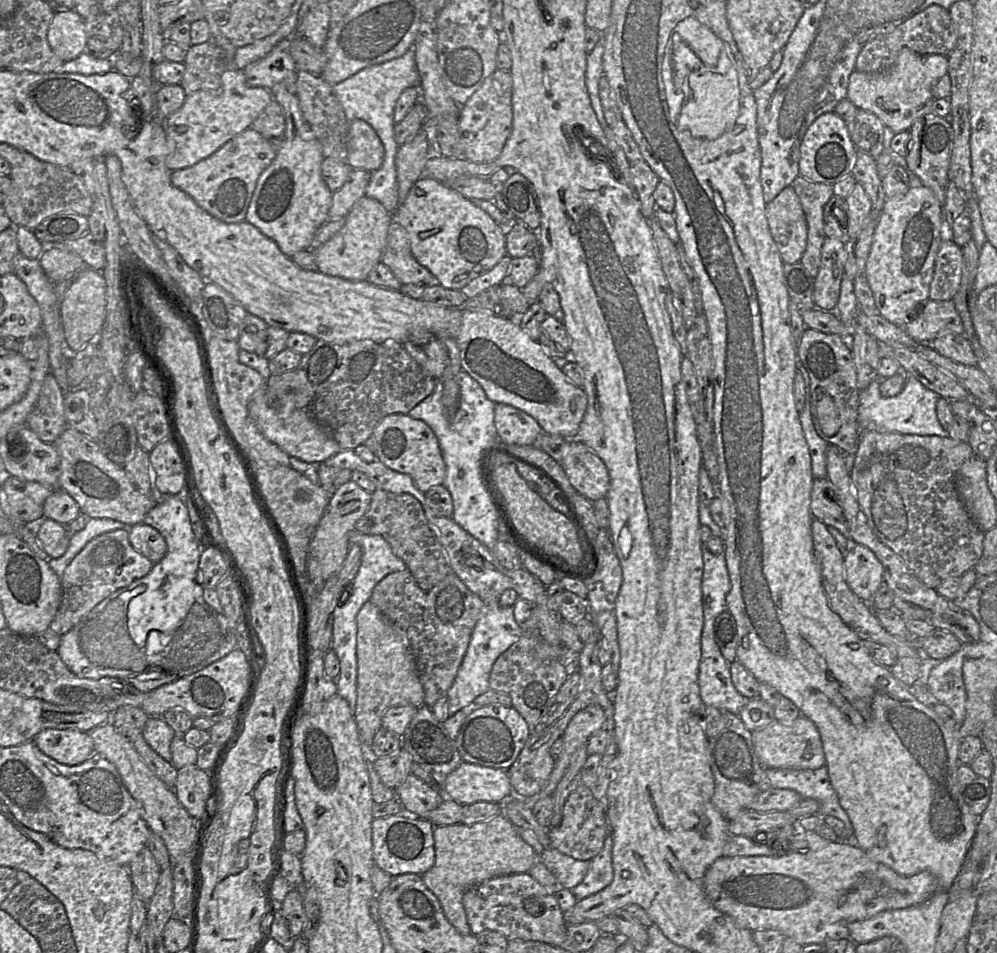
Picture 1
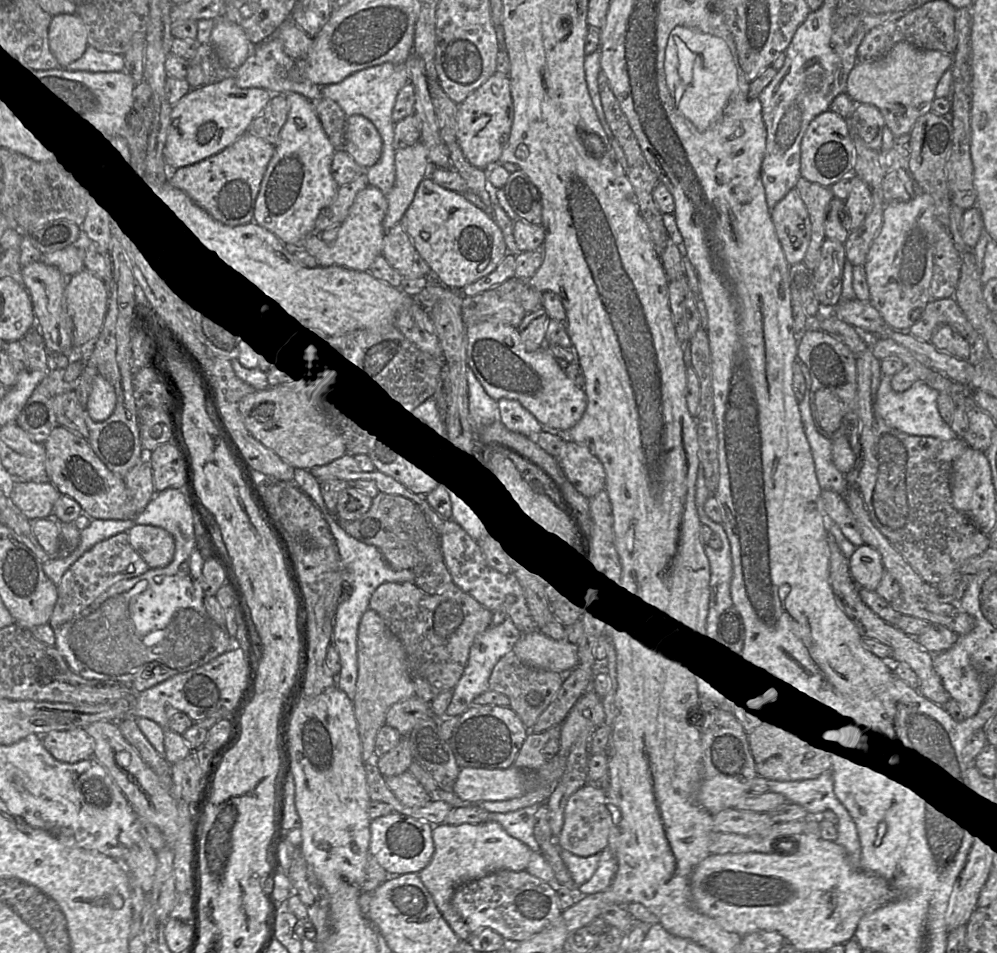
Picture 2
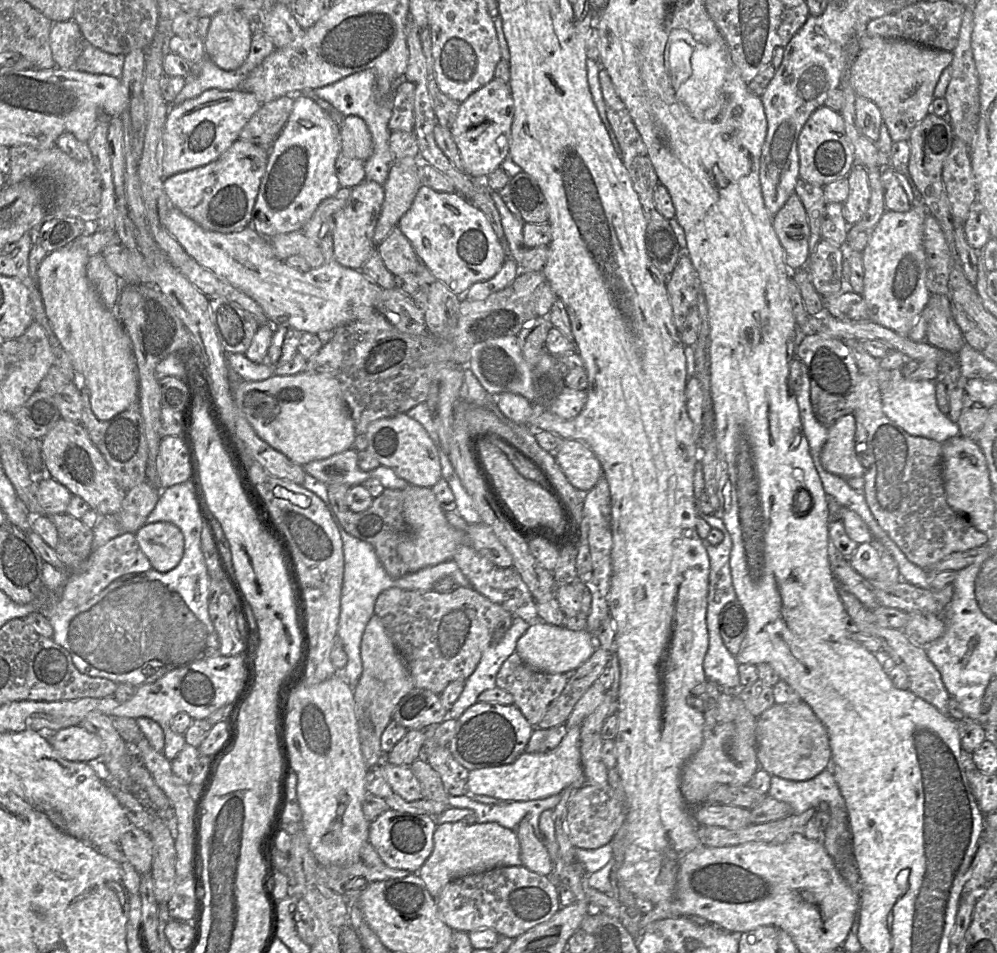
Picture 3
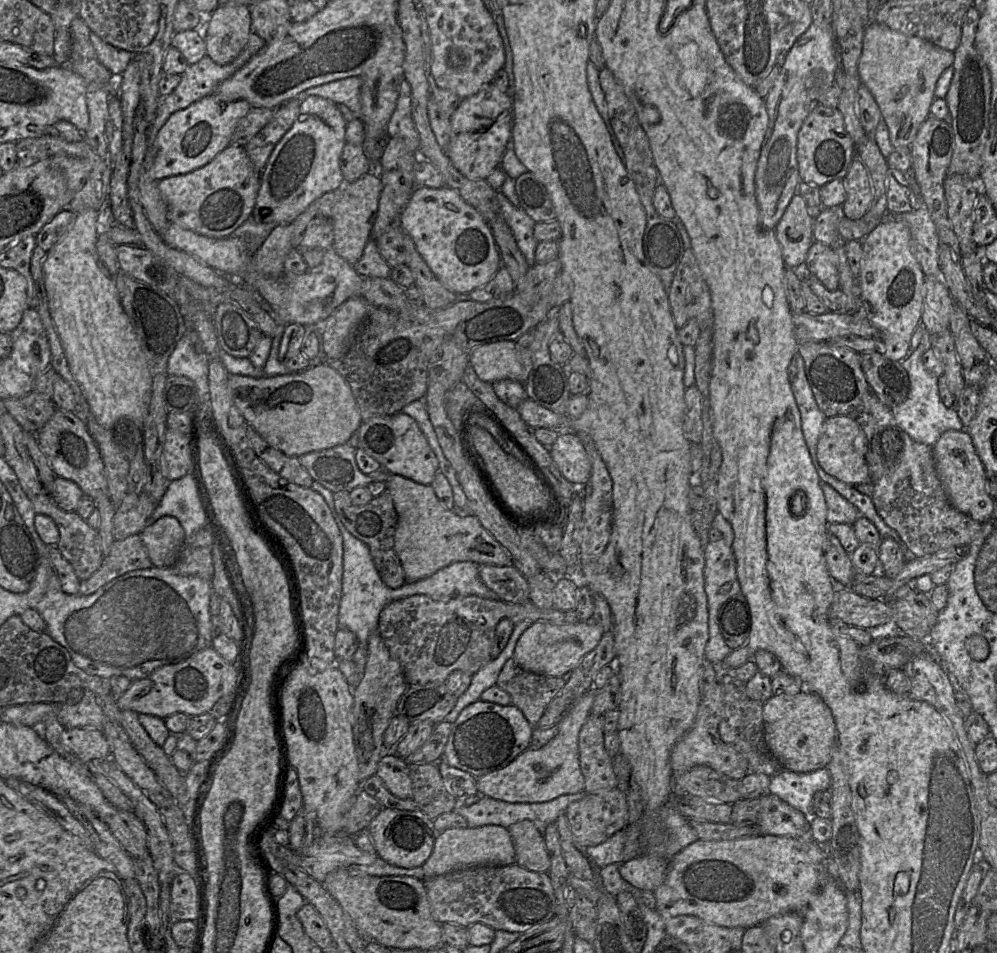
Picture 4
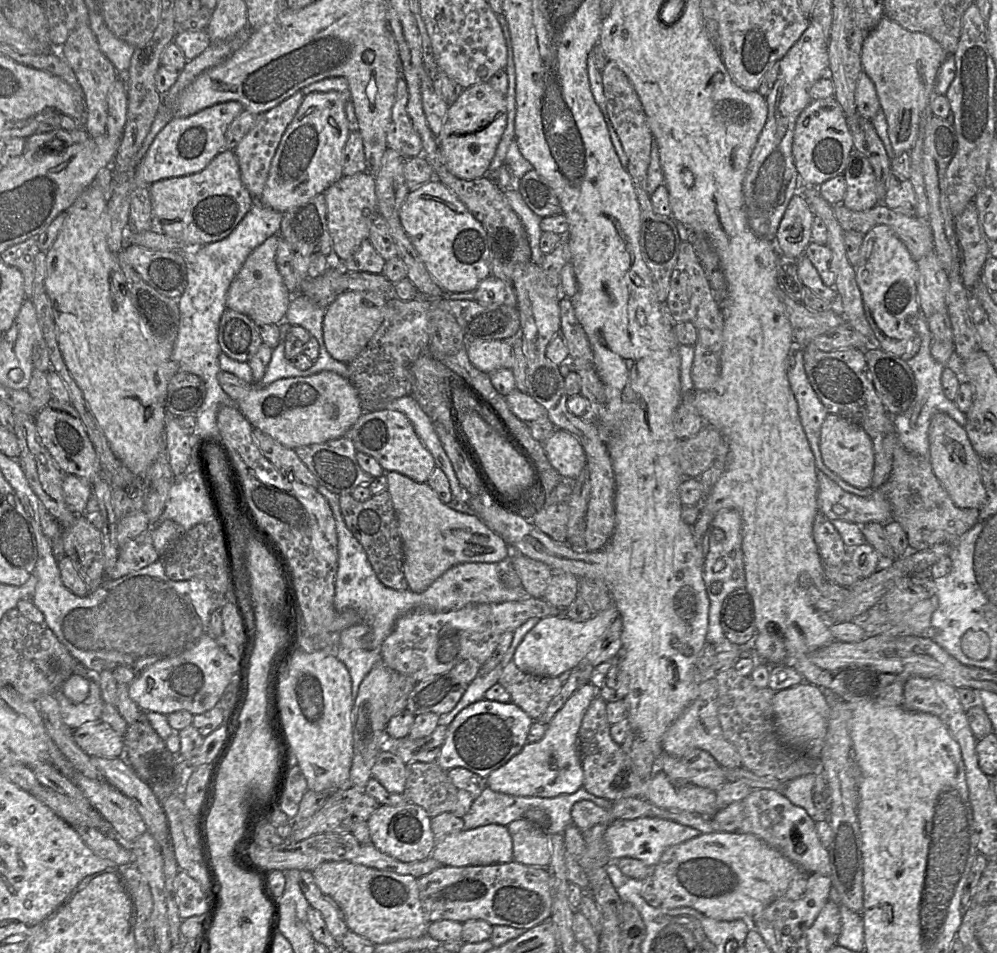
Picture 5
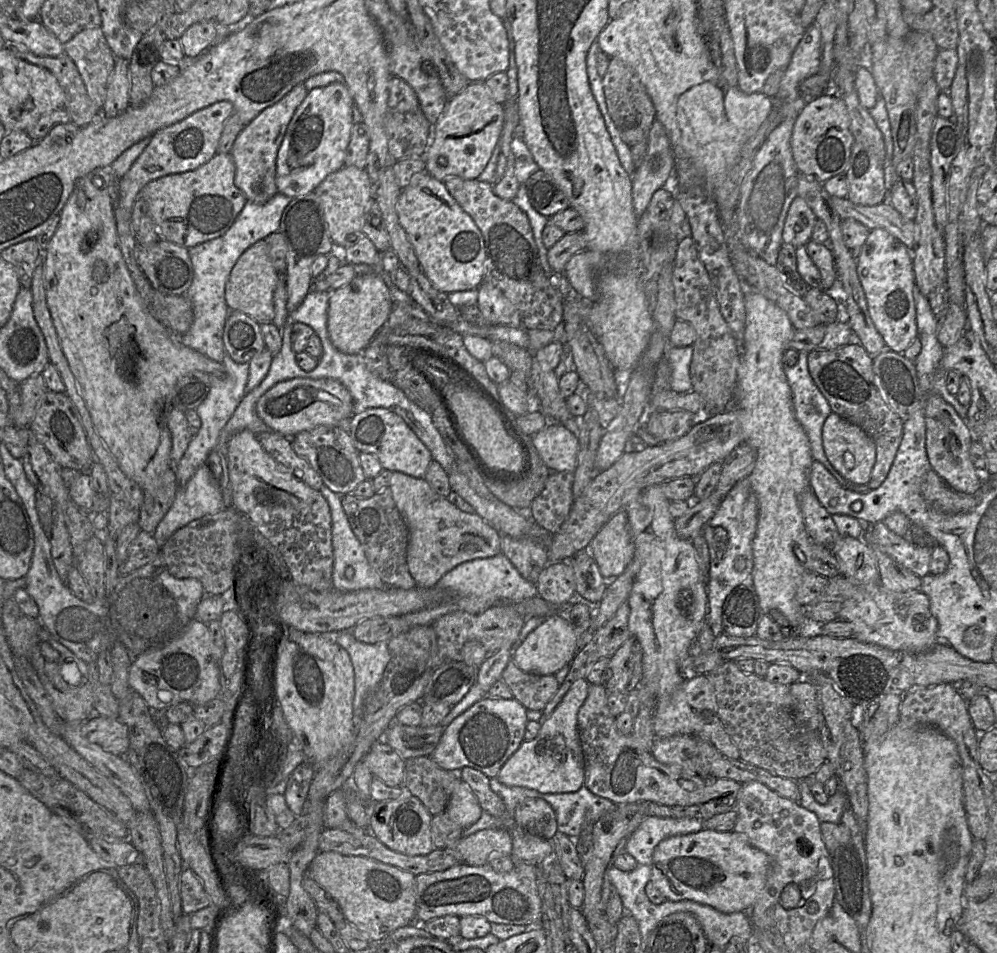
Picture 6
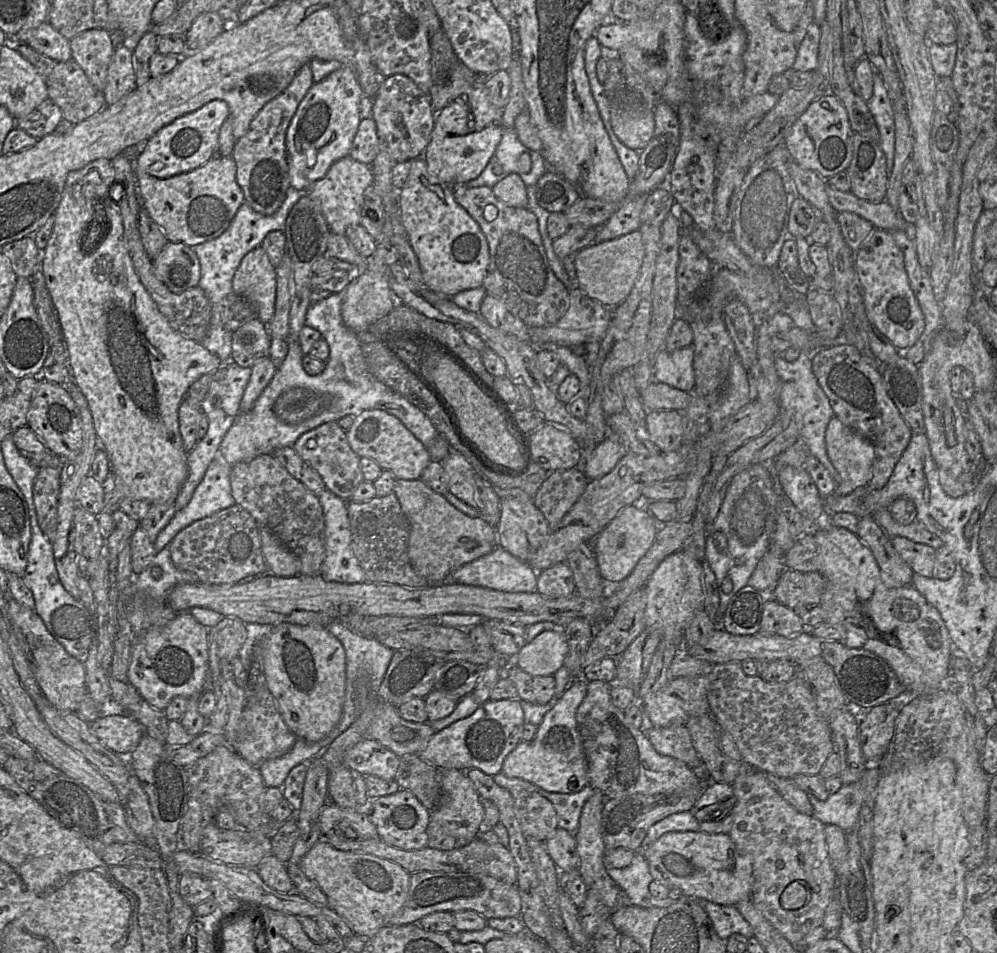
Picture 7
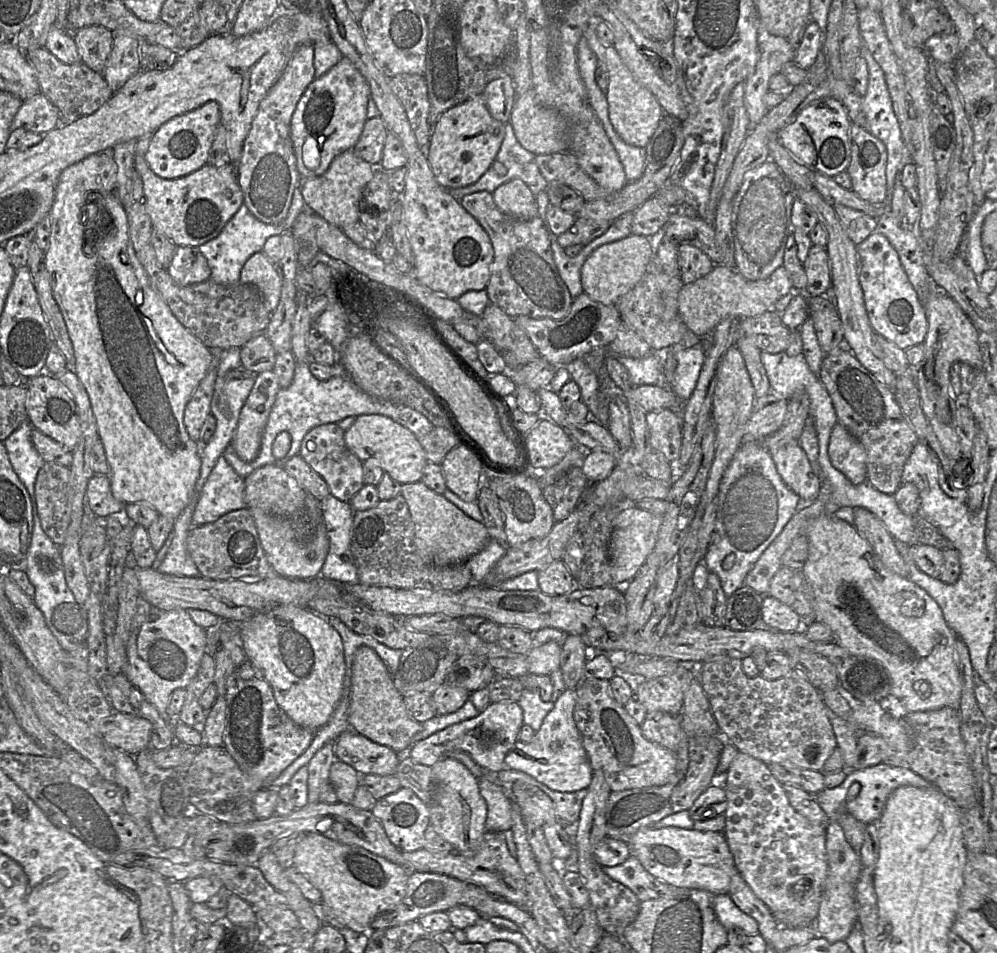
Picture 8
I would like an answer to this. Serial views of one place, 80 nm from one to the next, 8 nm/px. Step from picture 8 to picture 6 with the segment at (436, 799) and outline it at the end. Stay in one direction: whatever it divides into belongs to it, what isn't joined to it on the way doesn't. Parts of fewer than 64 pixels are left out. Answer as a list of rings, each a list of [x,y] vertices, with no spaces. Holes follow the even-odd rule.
[[[457,778],[449,803],[443,813],[465,829],[476,823],[482,812],[483,809],[469,785]]]

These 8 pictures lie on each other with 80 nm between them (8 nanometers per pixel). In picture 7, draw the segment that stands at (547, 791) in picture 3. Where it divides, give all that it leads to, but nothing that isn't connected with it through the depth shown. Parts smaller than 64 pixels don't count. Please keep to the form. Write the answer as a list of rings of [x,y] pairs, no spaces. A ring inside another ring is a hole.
[[[583,678],[574,680],[554,707],[544,716],[532,741],[521,741],[505,758],[502,773],[520,778],[545,791],[571,794],[588,786],[588,767],[578,730],[576,713],[587,693]]]

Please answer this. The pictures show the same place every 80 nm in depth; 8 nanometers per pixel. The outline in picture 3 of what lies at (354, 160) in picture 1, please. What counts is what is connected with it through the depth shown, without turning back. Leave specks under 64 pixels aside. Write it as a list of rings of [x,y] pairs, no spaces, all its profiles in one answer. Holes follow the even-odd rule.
[[[347,115],[340,125],[341,151],[347,157],[364,162],[371,156],[373,141],[365,121],[356,115]]]

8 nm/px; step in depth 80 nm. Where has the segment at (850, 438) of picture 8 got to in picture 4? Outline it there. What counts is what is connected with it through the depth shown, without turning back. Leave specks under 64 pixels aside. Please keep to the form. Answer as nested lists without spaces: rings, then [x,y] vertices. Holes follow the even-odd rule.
[[[844,415],[825,419],[816,456],[819,465],[826,473],[851,486],[871,481],[869,466],[865,458],[866,452],[866,435],[855,420]]]

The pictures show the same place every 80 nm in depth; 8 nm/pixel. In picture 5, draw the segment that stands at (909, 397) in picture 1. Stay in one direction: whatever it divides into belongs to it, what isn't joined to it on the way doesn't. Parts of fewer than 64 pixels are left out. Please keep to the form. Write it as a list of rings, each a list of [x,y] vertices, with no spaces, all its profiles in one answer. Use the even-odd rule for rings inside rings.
[[[921,313],[916,320],[916,334],[921,338],[919,351],[914,357],[907,360],[915,378],[916,397],[911,407],[905,413],[893,416],[893,424],[898,439],[906,450],[925,459],[930,459],[928,430],[933,415],[936,413],[946,413],[959,425],[965,427],[966,414],[958,409],[955,401],[947,399],[944,395],[941,376],[945,366],[937,362],[931,355],[930,350],[933,338],[929,329],[928,320]]]

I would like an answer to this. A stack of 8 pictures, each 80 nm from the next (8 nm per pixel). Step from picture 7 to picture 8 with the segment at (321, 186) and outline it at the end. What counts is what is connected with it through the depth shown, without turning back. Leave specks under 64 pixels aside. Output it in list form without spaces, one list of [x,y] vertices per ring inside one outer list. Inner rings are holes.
[[[352,149],[337,155],[320,176],[303,179],[302,196],[306,207],[339,228],[359,221],[358,205],[367,183],[373,178],[374,167],[358,157]]]

